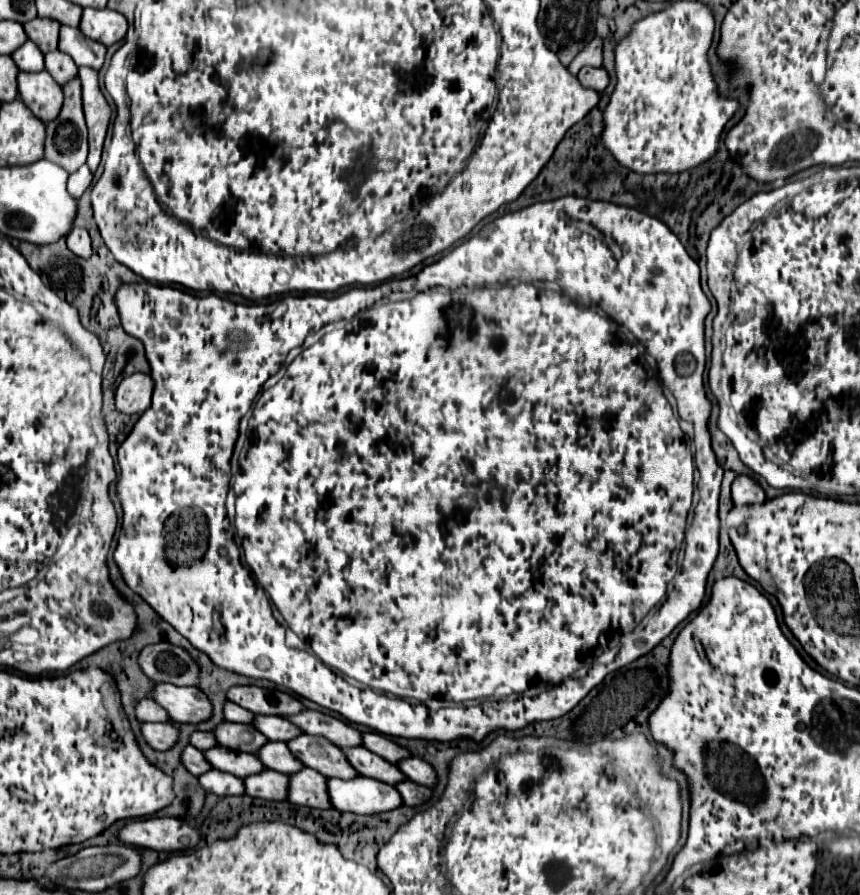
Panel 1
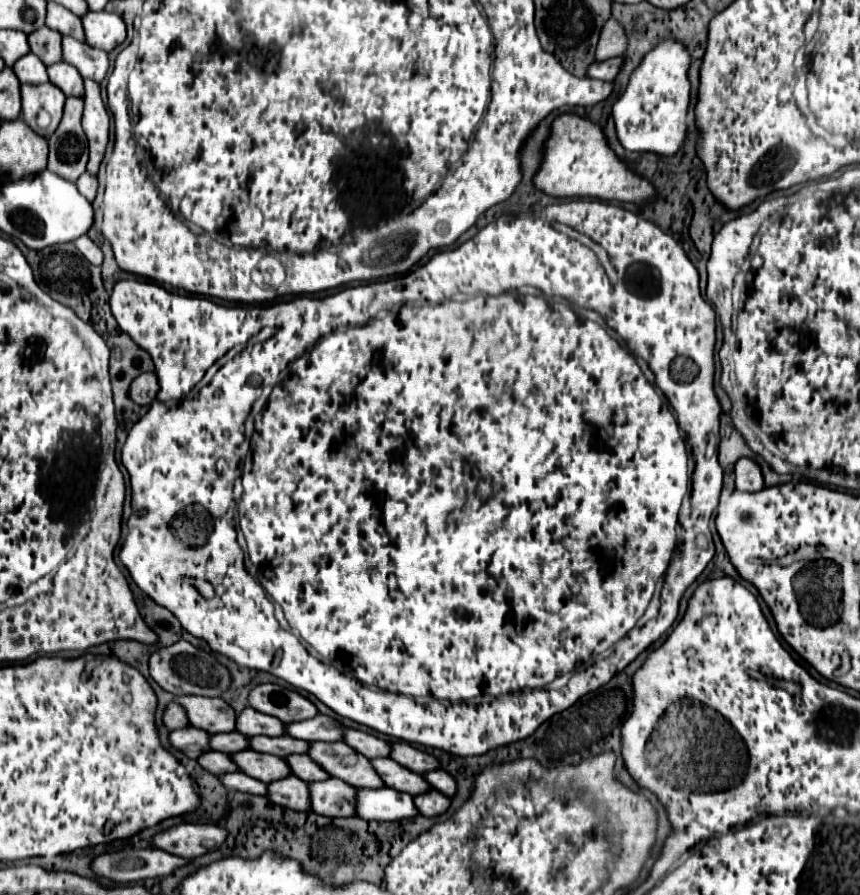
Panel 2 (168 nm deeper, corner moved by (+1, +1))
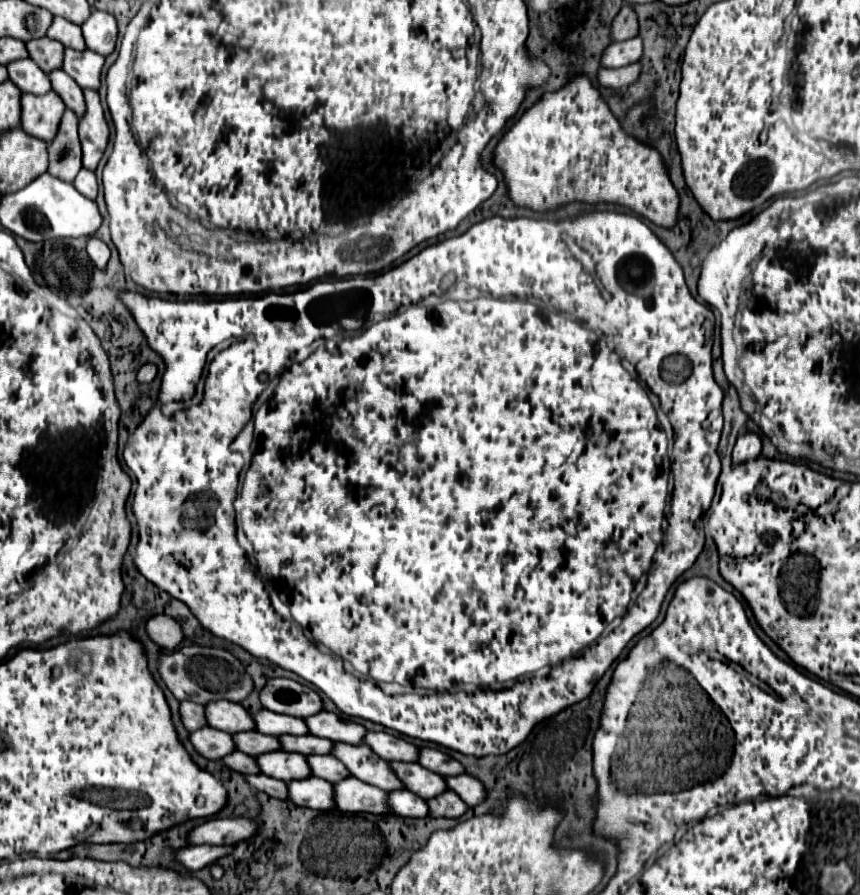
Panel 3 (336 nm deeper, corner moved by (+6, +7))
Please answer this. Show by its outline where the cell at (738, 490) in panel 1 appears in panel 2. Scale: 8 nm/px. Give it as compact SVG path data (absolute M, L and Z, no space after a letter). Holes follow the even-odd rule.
M739 458L735 464L735 486L737 490L745 490L745 492L757 492L763 488L763 474L761 468L755 460L751 458Z

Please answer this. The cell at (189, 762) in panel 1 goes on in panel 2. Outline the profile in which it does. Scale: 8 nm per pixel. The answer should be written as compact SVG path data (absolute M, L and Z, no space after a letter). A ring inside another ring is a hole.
M207 752L197 760L205 770L209 770L211 774L227 774L227 772L239 772L239 766L235 766L235 762L231 760L229 754L223 752Z

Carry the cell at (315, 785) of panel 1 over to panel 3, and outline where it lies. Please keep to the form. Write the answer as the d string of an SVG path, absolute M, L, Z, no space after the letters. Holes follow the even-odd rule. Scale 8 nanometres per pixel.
M348 776L334 784L334 804L340 812L386 814L386 792Z

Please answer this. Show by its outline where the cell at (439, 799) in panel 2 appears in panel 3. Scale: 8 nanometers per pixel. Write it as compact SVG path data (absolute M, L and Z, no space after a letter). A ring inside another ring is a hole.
M446 790L430 800L426 800L430 808L430 816L444 816L444 818L460 818L468 806L460 800L460 796L452 790Z

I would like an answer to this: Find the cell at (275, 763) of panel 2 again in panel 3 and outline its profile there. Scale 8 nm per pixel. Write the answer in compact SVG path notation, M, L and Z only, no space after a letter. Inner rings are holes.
M274 750L274 752L256 756L256 764L262 774L278 778L282 782L302 780L302 778L310 776L310 770L306 768L306 756L302 756L302 754Z

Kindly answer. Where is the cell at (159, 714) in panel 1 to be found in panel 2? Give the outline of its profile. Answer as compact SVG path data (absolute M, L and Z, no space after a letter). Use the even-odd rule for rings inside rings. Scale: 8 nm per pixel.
M171 702L165 710L165 716L163 716L163 722L169 730L179 730L179 728L187 728L189 722L187 722L187 712L183 710L183 706L179 706L179 702Z

